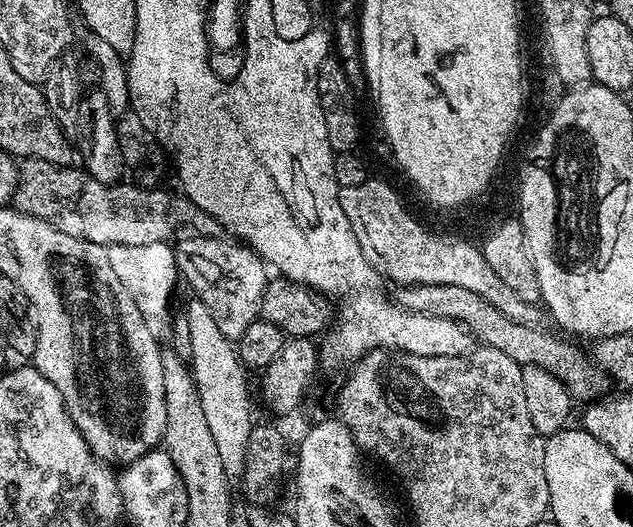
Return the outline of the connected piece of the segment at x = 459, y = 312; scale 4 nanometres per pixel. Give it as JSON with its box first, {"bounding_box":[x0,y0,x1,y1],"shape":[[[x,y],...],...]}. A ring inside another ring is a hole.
{"bounding_box":[393,284,612,402],"shape":[[[408,284],[396,287],[394,291],[393,299],[400,308],[408,308],[413,314],[425,314],[429,318],[449,318],[467,329],[480,345],[501,350],[501,354],[509,354],[509,358],[518,364],[532,364],[549,370],[549,374],[557,377],[576,401],[594,402],[612,391],[611,377],[577,345],[566,344],[562,335],[554,336],[546,332],[543,326],[522,324],[513,322],[513,318],[505,318],[497,306],[485,302],[485,298],[481,298],[481,294],[473,294],[473,290],[464,290],[461,286]]]}

